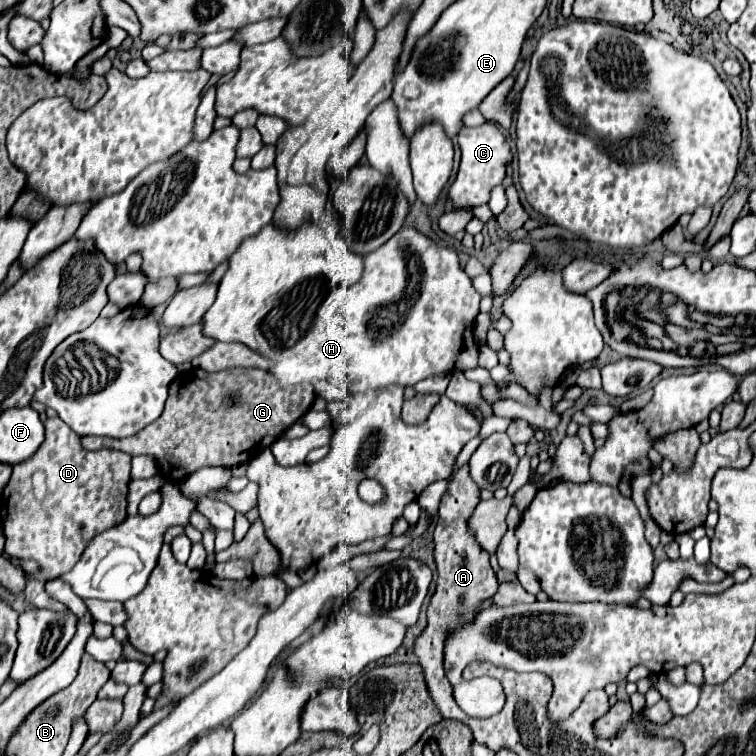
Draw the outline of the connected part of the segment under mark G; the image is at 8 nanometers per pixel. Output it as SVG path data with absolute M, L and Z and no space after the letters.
M192 368L188 372L182 372L174 378L168 400L164 406L164 412L160 418L152 424L148 424L140 434L134 434L132 438L96 438L96 436L82 436L82 446L86 450L102 450L102 448L114 448L122 450L130 456L136 454L148 454L158 460L160 472L170 482L182 480L182 466L188 474L202 466L236 466L244 464L254 458L260 450L274 444L294 422L298 422L312 406L314 402L314 390L310 388L310 398L302 396L300 402L294 402L294 396L282 388L278 388L264 370L250 370L250 368L230 368L222 372L206 372L200 368Z

